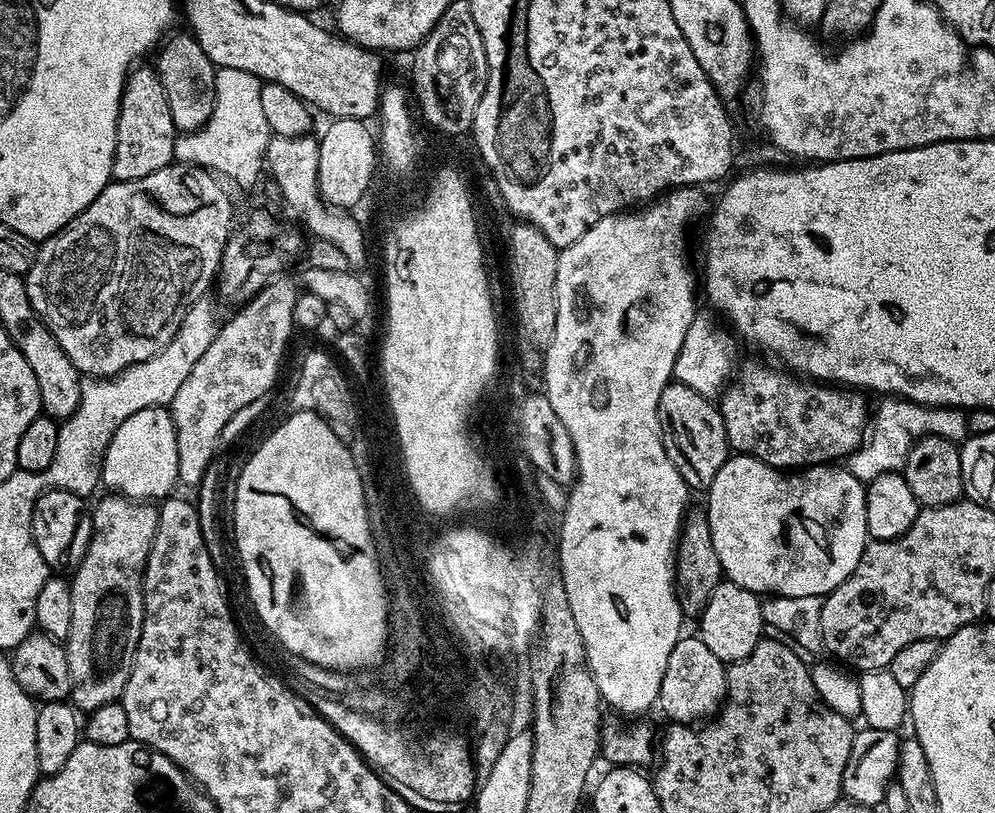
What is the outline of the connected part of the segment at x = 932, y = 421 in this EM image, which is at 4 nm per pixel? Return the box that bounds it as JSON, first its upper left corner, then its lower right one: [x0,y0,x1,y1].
[846,396,968,482]

